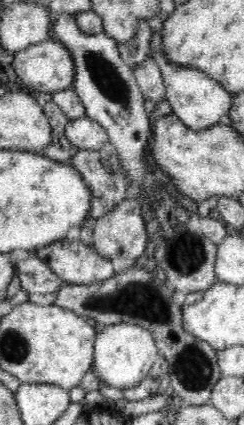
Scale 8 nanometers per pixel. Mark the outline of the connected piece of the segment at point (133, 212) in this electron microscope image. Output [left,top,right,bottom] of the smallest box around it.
[92,198,146,257]

